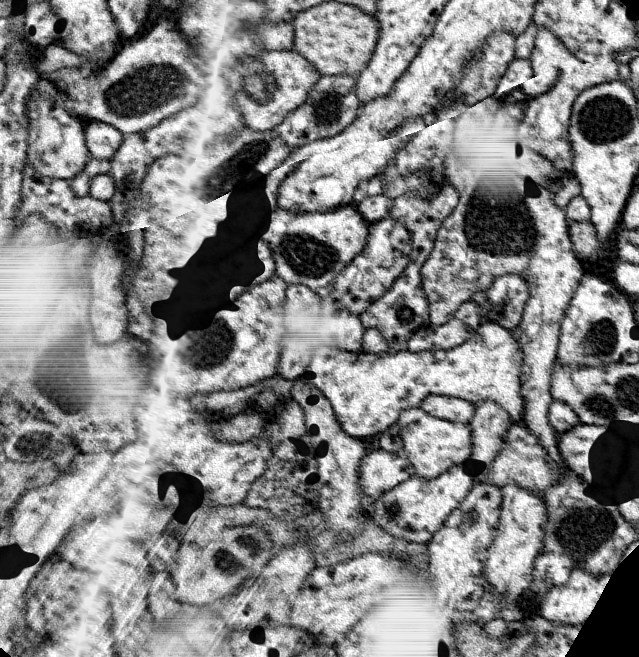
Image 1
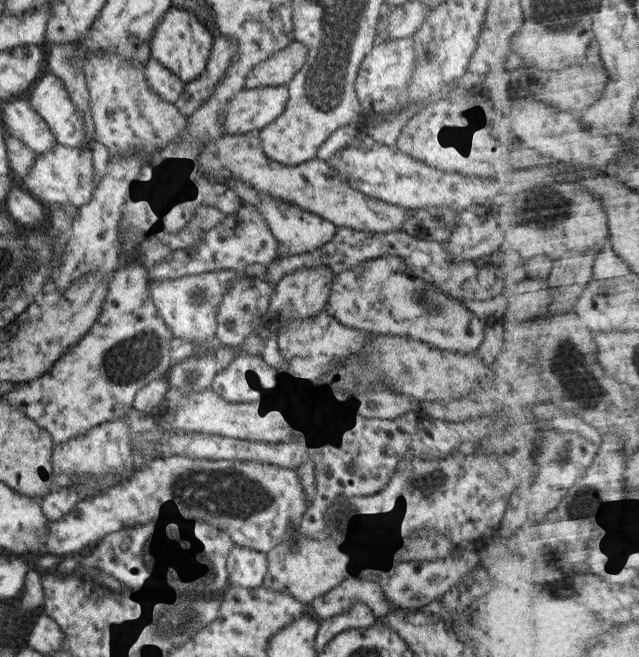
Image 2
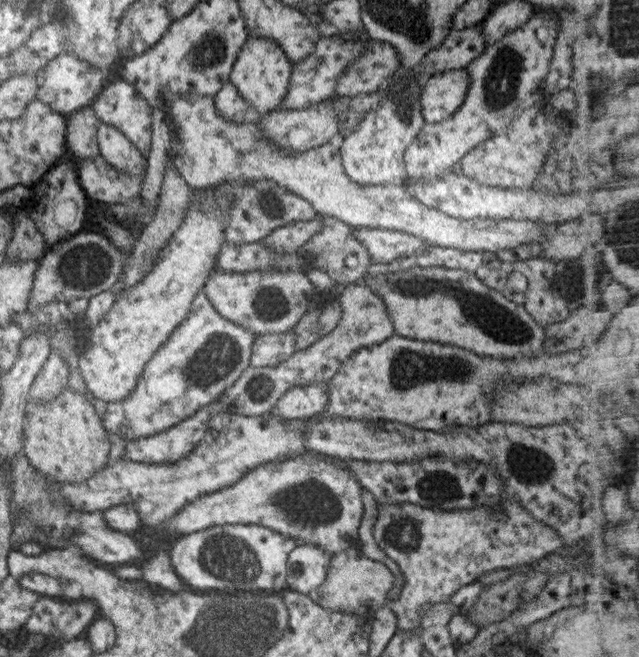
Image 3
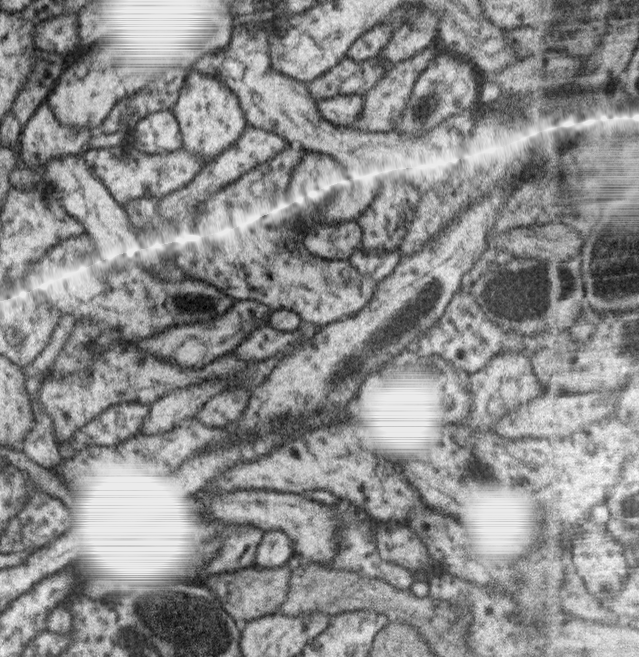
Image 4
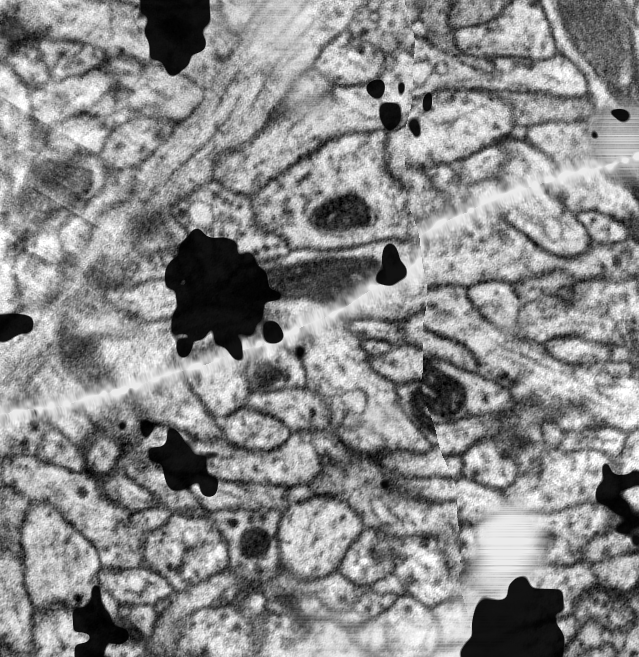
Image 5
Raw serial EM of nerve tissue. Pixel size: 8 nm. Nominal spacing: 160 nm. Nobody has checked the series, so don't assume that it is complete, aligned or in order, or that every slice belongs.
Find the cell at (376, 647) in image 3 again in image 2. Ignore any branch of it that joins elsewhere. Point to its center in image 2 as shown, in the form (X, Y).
(327, 606)

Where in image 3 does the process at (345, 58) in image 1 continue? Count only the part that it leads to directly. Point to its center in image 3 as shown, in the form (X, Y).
(62, 439)

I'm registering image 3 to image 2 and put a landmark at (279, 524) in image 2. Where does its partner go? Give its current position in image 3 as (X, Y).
(350, 536)

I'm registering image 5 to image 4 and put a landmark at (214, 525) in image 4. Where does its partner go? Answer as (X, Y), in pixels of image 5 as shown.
(548, 197)

